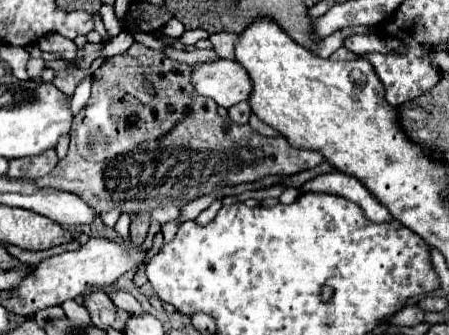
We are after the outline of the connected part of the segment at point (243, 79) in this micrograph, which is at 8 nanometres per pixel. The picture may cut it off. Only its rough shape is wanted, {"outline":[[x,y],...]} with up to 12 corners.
{"outline":[[235,61],[193,67],[199,95],[221,107],[251,97],[251,77]]}

